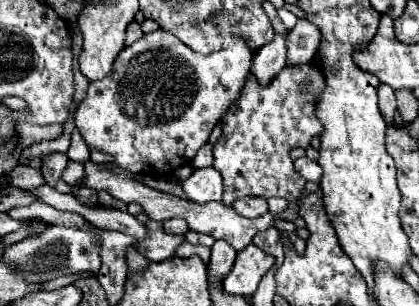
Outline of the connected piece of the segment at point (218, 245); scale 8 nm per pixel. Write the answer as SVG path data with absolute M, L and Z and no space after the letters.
M215 241L215 245L211 247L211 261L207 265L211 285L221 283L227 277L227 273L231 273L235 257L237 257L237 251L231 249L231 245L227 245L225 241Z

